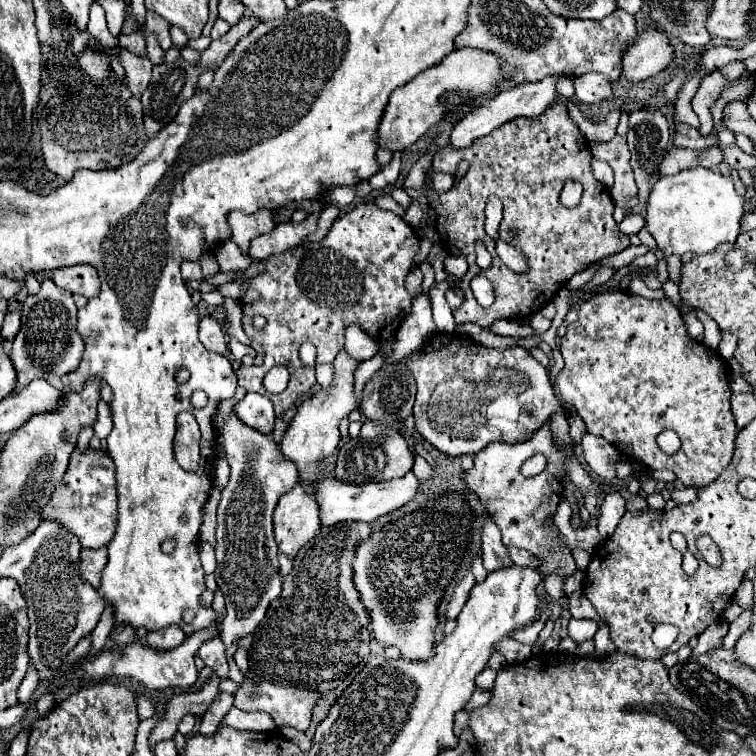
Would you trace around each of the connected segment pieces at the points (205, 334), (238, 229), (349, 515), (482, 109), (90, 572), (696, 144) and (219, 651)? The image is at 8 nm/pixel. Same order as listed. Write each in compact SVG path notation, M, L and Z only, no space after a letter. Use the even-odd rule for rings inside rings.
M202 317L200 321L200 343L214 353L226 355L228 353L228 341L226 335L222 331L222 327L218 325L216 319L212 317Z
M260 209L252 215L248 215L244 211L230 211L228 213L228 225L232 229L232 239L236 241L236 245L244 253L248 253L250 239L272 231L274 219L272 219L272 213L268 209Z
M410 471L406 477L396 479L396 481L380 481L380 483L366 483L366 485L352 485L344 481L334 481L334 479L320 479L318 489L316 489L316 501L320 505L320 519L322 527L336 525L340 521L366 521L372 523L382 515L388 515L402 505L406 505L414 495L418 493L420 481L416 475Z
M550 75L550 77L544 77L542 81L534 81L534 83L522 83L522 85L516 85L514 89L510 91L504 91L504 93L498 93L496 97L492 99L484 99L480 101L478 107L474 107L474 111L470 111L458 125L454 125L452 129L452 135L450 135L450 145L454 147L468 147L474 139L480 139L488 133L492 133L496 127L516 119L516 117L538 117L542 115L554 101L556 101L556 83L562 79L564 75Z
M82 549L80 551L80 575L92 585L92 587L100 587L100 573L106 565L106 555L108 551L106 549L98 549L98 551L92 551L92 549Z
M680 124L674 126L673 142L676 147L692 147L692 149L706 149L710 145L717 145L717 136L699 138L699 132L690 125Z
M212 637L200 645L198 657L206 663L206 667L210 667L214 671L214 675L218 675L222 679L229 679L229 665L225 651L226 647L220 641L220 637Z

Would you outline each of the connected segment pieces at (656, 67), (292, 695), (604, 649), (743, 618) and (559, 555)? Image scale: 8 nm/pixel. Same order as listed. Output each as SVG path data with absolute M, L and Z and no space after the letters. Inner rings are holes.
M648 27L640 37L628 45L628 53L624 53L622 75L628 81L644 81L656 73L660 73L672 59L672 47L664 33Z
M246 677L244 683L240 685L240 689L234 693L234 706L242 711L266 711L274 717L278 727L290 725L300 731L306 731L310 727L312 707L320 699L320 693L310 691L310 689L302 689L302 687L282 687L282 685L276 685L270 681L262 681L258 677L254 677L254 679L258 681L258 697L252 697L254 687L252 687L252 681Z
M602 621L598 627L598 633L594 635L594 643L596 643L596 657L610 657L616 653L616 647L608 637L608 625L604 625Z
M746 609L740 613L740 617L736 617L732 623L730 623L730 631L728 635L722 639L722 643L718 645L720 649L732 649L734 643L738 641L738 637L752 625L752 617L754 617L754 611L752 609Z
M546 421L524 443L492 443L474 455L474 467L468 471L468 475L464 475L464 483L480 497L480 501L492 513L498 529L502 531L504 545L514 545L534 553L540 559L540 571L544 575L558 571L560 575L568 577L576 573L576 563L572 551L566 545L566 537L560 531L554 531L554 515L558 503L562 501L566 481L566 459L574 455L574 445L556 445L554 441L556 439L552 435L550 421ZM536 453L548 455L548 465L540 475L528 479L520 473L520 467L528 457Z

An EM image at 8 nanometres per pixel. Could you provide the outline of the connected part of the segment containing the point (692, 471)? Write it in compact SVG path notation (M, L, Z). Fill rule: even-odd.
M604 291L582 301L578 315L578 321L568 325L568 333L560 343L566 365L556 377L556 389L562 401L578 411L588 433L604 437L626 459L638 459L648 469L670 469L684 487L710 485L728 467L738 433L730 411L728 365L722 363L718 353L690 339L678 309L668 297L644 299L624 291ZM664 429L680 433L682 447L674 455L666 455L656 445L656 437Z

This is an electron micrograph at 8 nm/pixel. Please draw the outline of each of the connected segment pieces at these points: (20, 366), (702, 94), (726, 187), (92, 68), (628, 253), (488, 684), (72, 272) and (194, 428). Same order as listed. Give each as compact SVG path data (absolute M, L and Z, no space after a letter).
M20 329L12 341L10 361L16 369L16 391L36 377L64 377L72 373L84 353L84 339L78 329Z
M716 69L714 73L710 73L702 79L696 95L692 97L692 109L700 117L700 133L702 135L708 135L712 129L712 107L714 107L714 103L720 99L722 91L728 85L732 85L734 81L736 79L722 75L720 69Z
M694 167L658 179L648 201L646 227L664 255L684 255L688 251L704 255L724 241L736 241L740 221L746 213L744 205L746 197L744 193L736 191L732 175L722 175L716 169Z
M84 51L78 57L80 69L92 79L92 81L102 81L110 75L110 65L108 65L108 57L104 53L96 53L96 51Z
M630 245L628 249L624 249L624 251L616 253L616 255L610 255L610 257L606 257L606 259L602 259L600 265L608 265L608 267L614 267L614 269L620 269L620 267L628 265L634 257L644 255L644 253L648 253L648 245L638 245L638 247Z
M484 669L478 677L476 677L476 687L478 689L482 689L482 691L490 691L492 689L492 683L494 683L494 675L496 675L496 671L494 669Z
M72 265L72 267L60 267L52 271L52 281L70 291L78 293L86 299L100 295L100 279L98 271L92 265Z
M180 413L176 421L176 439L174 439L174 455L182 469L194 471L200 461L200 429L192 413Z

